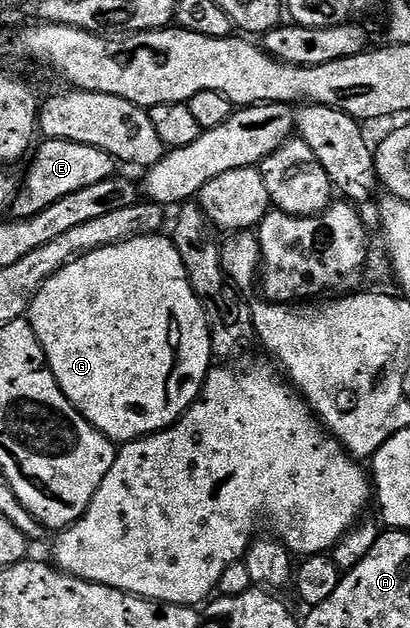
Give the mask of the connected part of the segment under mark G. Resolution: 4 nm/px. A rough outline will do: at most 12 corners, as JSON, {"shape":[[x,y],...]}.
{"shape":[[173,239],[75,256],[28,319],[115,442],[171,428],[212,367]]}

